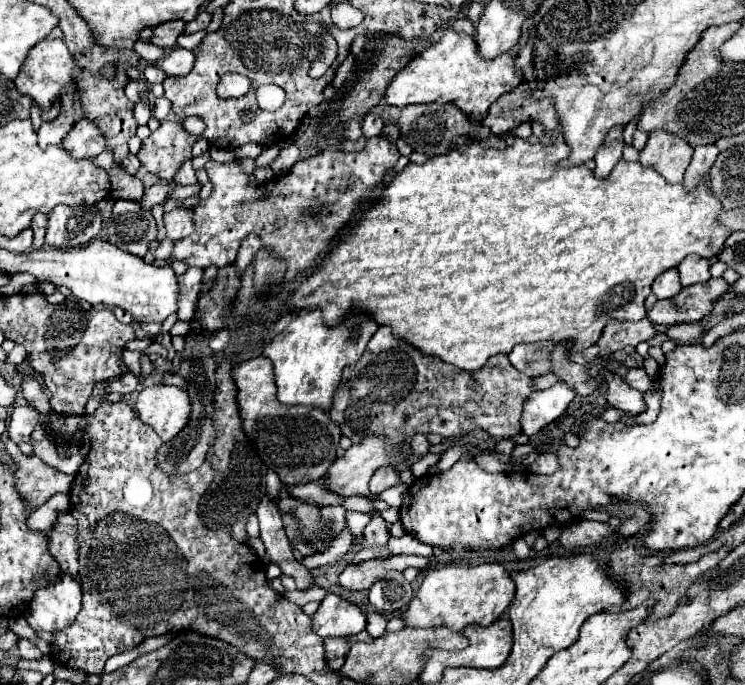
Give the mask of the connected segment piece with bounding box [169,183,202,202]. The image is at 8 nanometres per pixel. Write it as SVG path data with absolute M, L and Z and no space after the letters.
M195 183L193 185L187 185L187 186L180 186L176 189L174 189L170 194L170 198L178 200L182 202L184 199L186 199L189 196L194 196L199 194L201 190L202 185L199 183Z

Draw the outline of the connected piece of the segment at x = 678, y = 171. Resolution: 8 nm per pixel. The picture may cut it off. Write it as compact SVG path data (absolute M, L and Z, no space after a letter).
M656 129L648 135L646 147L640 151L640 161L656 167L656 171L670 183L682 181L686 167L690 165L694 147L668 131Z

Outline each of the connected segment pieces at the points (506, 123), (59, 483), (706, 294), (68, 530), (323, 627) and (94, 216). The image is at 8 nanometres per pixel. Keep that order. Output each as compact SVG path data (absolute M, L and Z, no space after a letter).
M520 83L510 95L504 95L498 105L490 107L486 119L482 121L492 129L492 133L502 135L516 129L520 123L542 123L546 129L556 129L556 109L550 97L534 99L528 83Z
M11 439L5 443L7 452L16 461L18 467L18 491L22 495L30 495L30 499L38 499L38 503L44 503L54 493L68 493L74 475L66 475L58 471L56 467L48 465L36 455L24 455L19 451Z
M710 279L708 283L682 289L676 297L656 301L654 323L656 325L676 325L700 321L712 311L712 301L718 299L728 289L724 279Z
M62 515L58 519L58 527L50 533L50 553L60 563L62 571L70 577L78 579L80 563L78 563L78 523L72 515Z
M326 593L312 619L312 629L320 637L348 637L364 631L366 627L366 615L362 609L336 593Z
M56 205L48 213L46 245L80 247L100 233L102 223L102 213L96 205Z

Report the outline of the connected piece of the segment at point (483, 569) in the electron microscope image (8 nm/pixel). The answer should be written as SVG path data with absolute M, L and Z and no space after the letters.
M482 563L472 567L448 565L442 569L432 569L424 577L418 595L410 601L404 621L410 627L446 625L452 631L460 631L470 623L490 625L506 611L514 599L514 591L516 585L502 563Z

